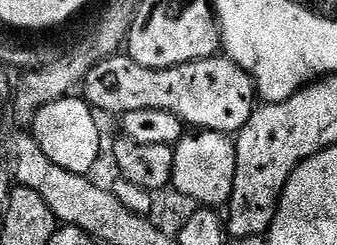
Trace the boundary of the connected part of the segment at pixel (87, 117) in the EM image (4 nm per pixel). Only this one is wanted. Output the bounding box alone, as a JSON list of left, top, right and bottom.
[32,94,102,176]

